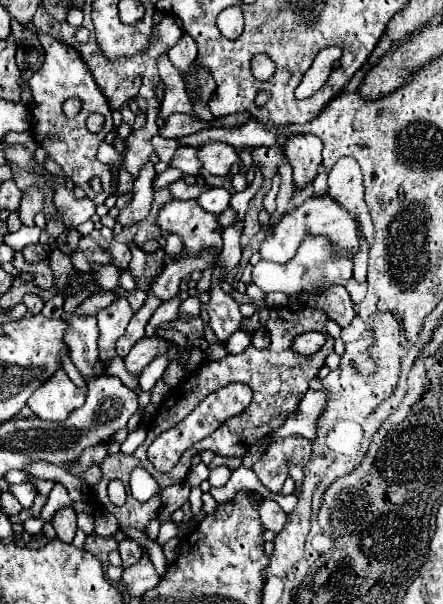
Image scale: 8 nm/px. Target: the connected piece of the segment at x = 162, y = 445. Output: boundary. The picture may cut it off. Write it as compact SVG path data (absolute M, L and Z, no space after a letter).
M232 383L226 385L214 393L210 393L210 397L206 397L186 419L182 419L182 423L178 423L174 429L162 433L150 447L148 447L148 459L150 463L160 471L160 473L168 473L178 459L182 457L182 453L192 447L194 443L206 439L208 435L212 435L222 423L226 423L228 419L232 419L234 415L240 415L252 401L252 391L250 387L246 387L244 383Z

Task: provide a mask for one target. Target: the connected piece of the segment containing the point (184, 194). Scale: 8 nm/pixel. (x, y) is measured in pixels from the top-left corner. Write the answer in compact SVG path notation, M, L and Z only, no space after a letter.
M176 181L176 183L172 183L168 189L172 191L172 195L174 195L174 199L198 199L200 195L206 190L209 190L210 186L202 185L186 185L184 181Z

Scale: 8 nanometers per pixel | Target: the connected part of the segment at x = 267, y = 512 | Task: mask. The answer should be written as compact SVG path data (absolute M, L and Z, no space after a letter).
M264 499L262 505L260 505L260 519L262 519L262 525L268 529L268 531L274 531L274 533L280 533L288 521L288 515L280 509L280 505L272 499Z

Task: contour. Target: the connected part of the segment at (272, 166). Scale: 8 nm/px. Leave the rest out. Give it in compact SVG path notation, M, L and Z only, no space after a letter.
M274 145L274 147L258 147L258 149L252 151L252 157L254 157L254 163L262 169L264 179L272 179L278 173L278 165L288 161L280 145Z

